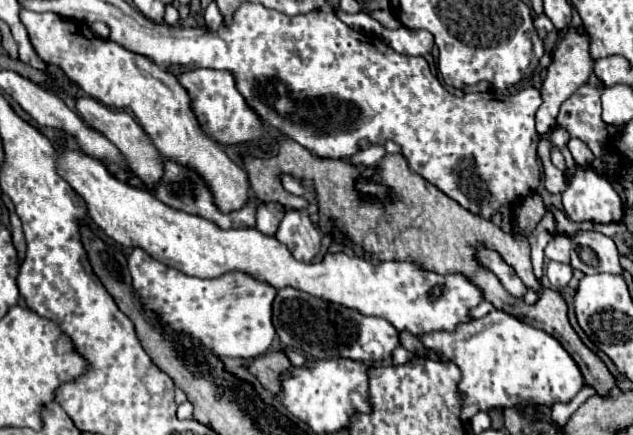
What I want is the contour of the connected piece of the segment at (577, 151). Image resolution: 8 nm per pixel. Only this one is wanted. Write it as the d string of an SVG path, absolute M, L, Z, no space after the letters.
M573 138L573 140L569 140L567 146L569 146L569 150L571 150L571 154L573 154L575 162L577 162L577 166L589 166L591 164L591 150L587 148L585 142Z

